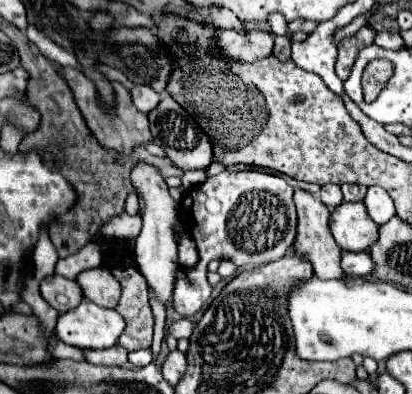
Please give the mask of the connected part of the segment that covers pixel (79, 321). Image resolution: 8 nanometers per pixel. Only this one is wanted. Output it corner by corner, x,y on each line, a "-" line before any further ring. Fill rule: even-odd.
81,301
79,307
59,315
57,337
75,347
105,349
117,343
125,329
125,319
115,309
103,309
95,303

